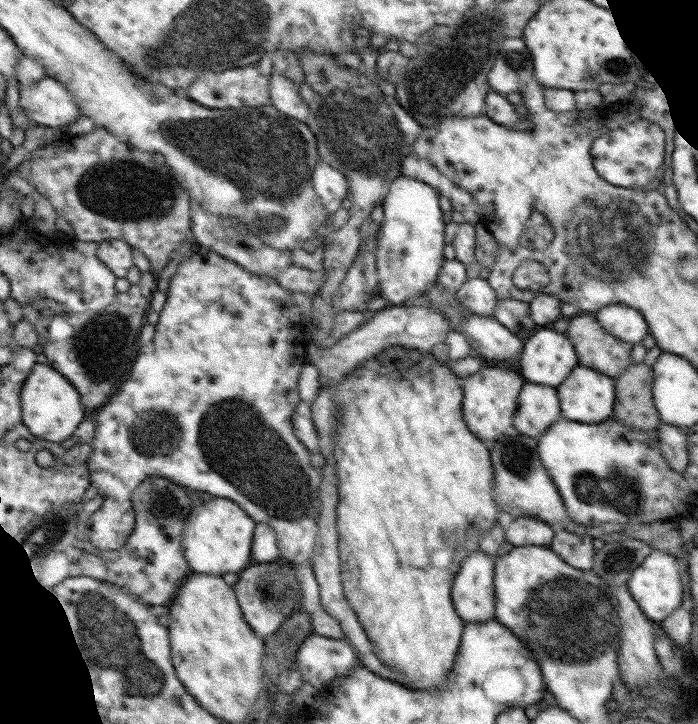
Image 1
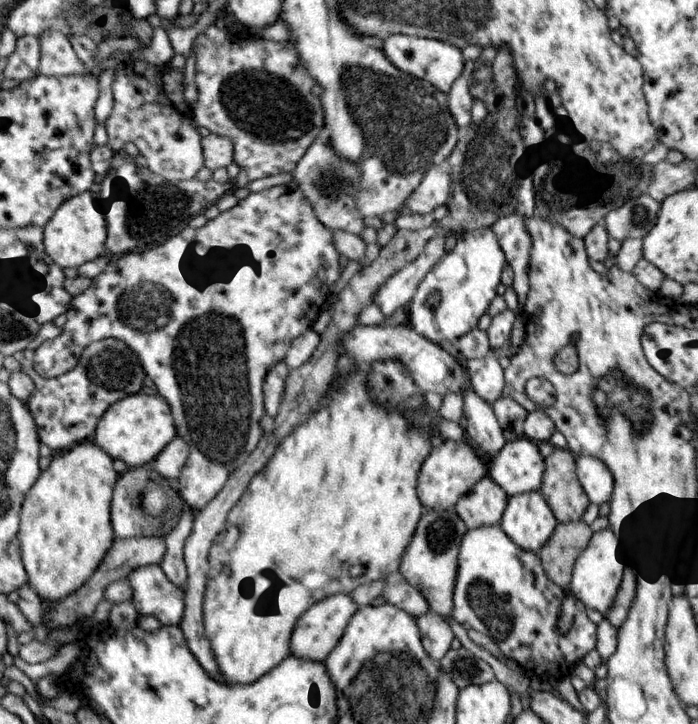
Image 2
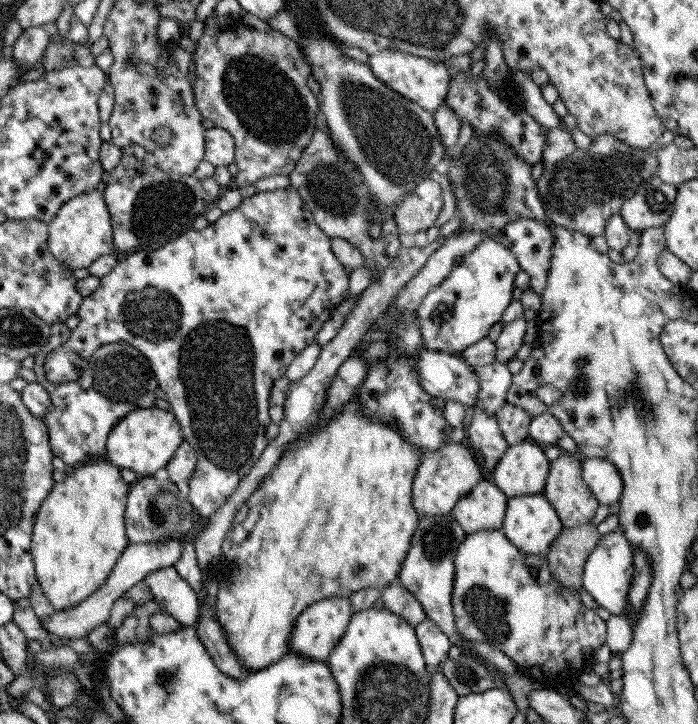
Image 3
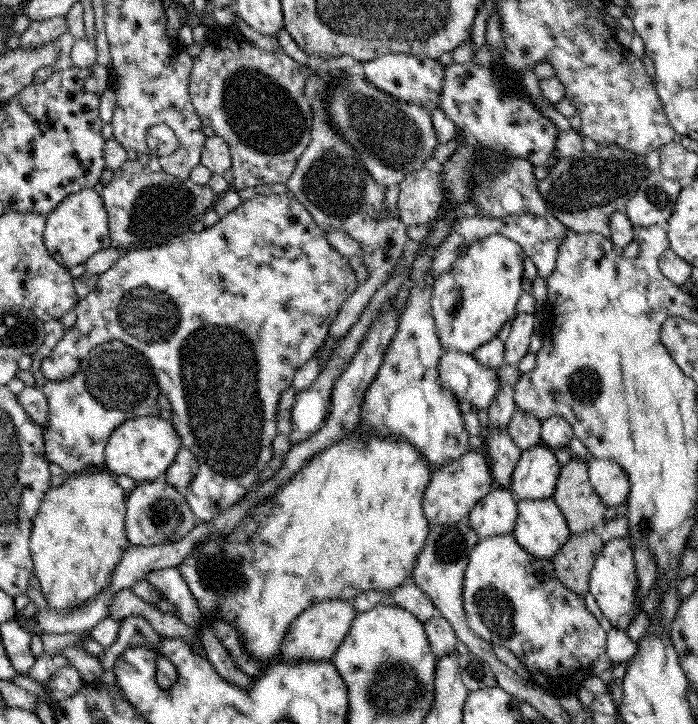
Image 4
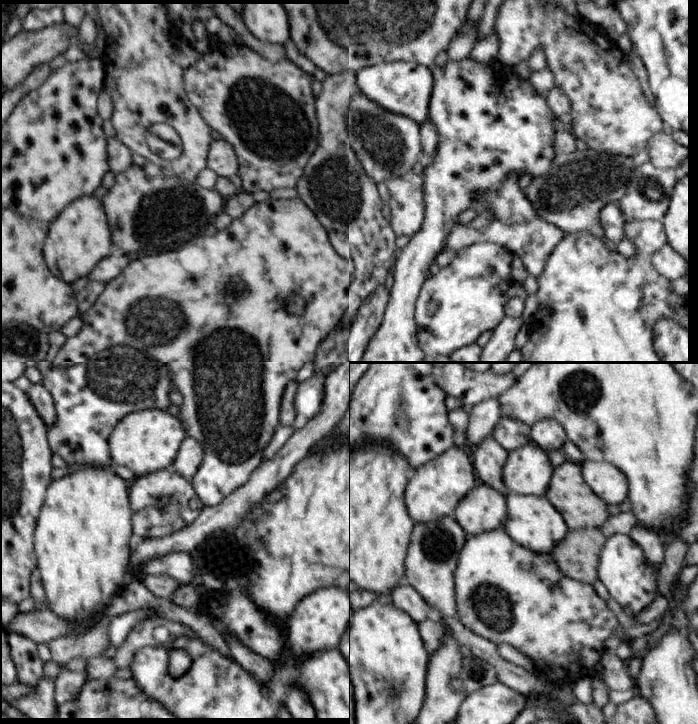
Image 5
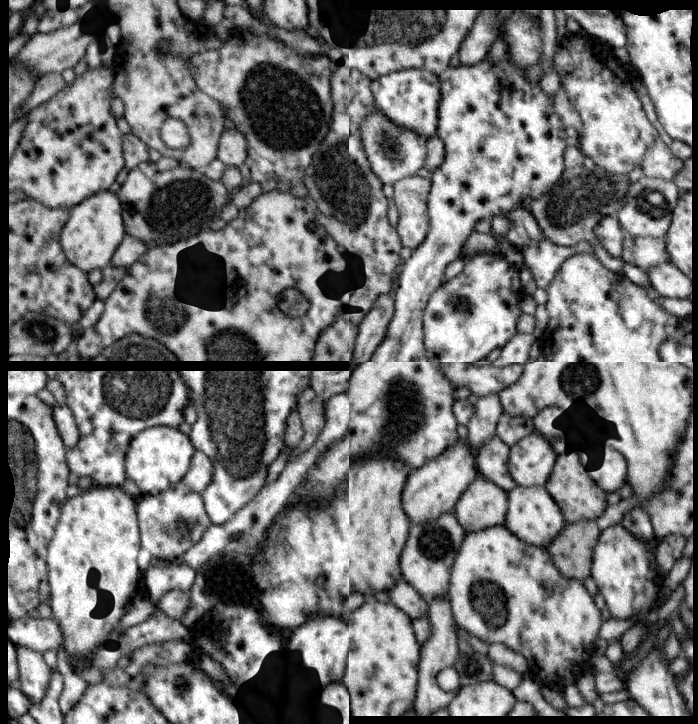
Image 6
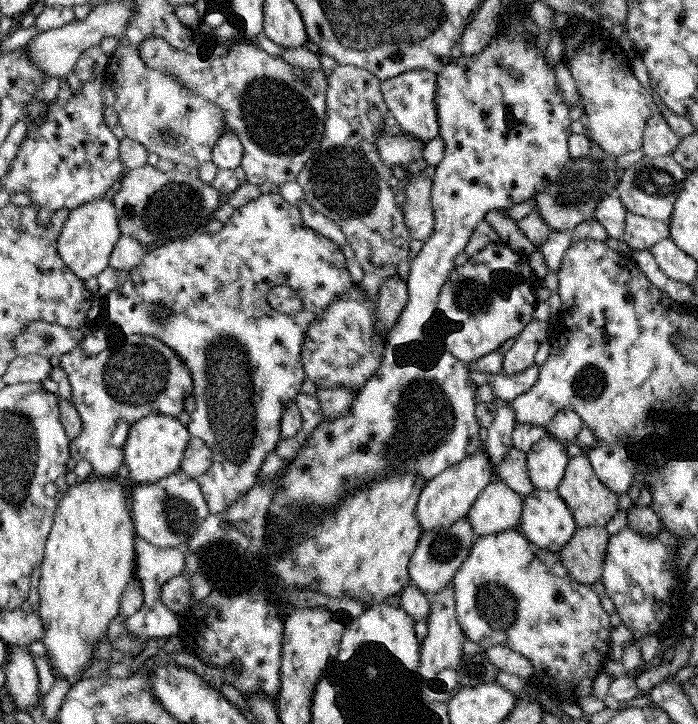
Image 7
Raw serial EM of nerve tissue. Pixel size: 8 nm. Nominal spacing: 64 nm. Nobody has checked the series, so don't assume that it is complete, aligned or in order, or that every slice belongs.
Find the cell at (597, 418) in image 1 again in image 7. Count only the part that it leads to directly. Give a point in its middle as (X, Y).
(546, 519)

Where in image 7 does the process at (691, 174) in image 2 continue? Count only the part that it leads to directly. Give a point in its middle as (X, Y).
(659, 138)

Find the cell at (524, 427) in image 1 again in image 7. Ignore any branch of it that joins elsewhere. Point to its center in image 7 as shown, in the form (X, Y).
(497, 509)

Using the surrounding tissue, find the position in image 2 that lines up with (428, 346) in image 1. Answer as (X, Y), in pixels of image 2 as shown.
(424, 388)

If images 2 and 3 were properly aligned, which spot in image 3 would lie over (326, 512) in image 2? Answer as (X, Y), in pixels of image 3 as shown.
(325, 510)

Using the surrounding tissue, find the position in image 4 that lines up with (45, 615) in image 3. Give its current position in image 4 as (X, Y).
(44, 612)

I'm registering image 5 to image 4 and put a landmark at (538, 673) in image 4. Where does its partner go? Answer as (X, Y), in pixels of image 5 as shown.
(541, 662)

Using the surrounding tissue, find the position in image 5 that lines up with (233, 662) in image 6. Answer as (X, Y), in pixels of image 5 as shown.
(235, 634)

